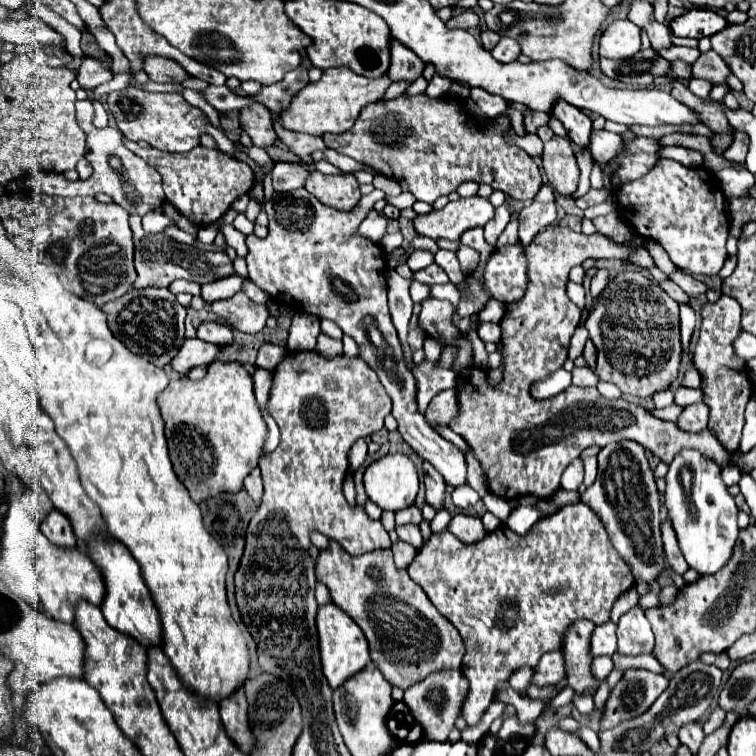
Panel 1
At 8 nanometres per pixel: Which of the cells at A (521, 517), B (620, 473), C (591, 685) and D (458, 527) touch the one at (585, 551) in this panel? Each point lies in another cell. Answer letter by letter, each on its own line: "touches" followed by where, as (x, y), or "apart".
A: touches (518, 533)
B: touches (609, 538)
C: touches (564, 631)
D: touches (462, 541)

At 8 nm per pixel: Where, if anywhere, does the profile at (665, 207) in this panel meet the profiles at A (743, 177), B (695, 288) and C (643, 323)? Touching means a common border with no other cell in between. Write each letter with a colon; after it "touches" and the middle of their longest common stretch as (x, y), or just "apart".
A: touches (719, 186)
B: touches (686, 271)
C: apart

